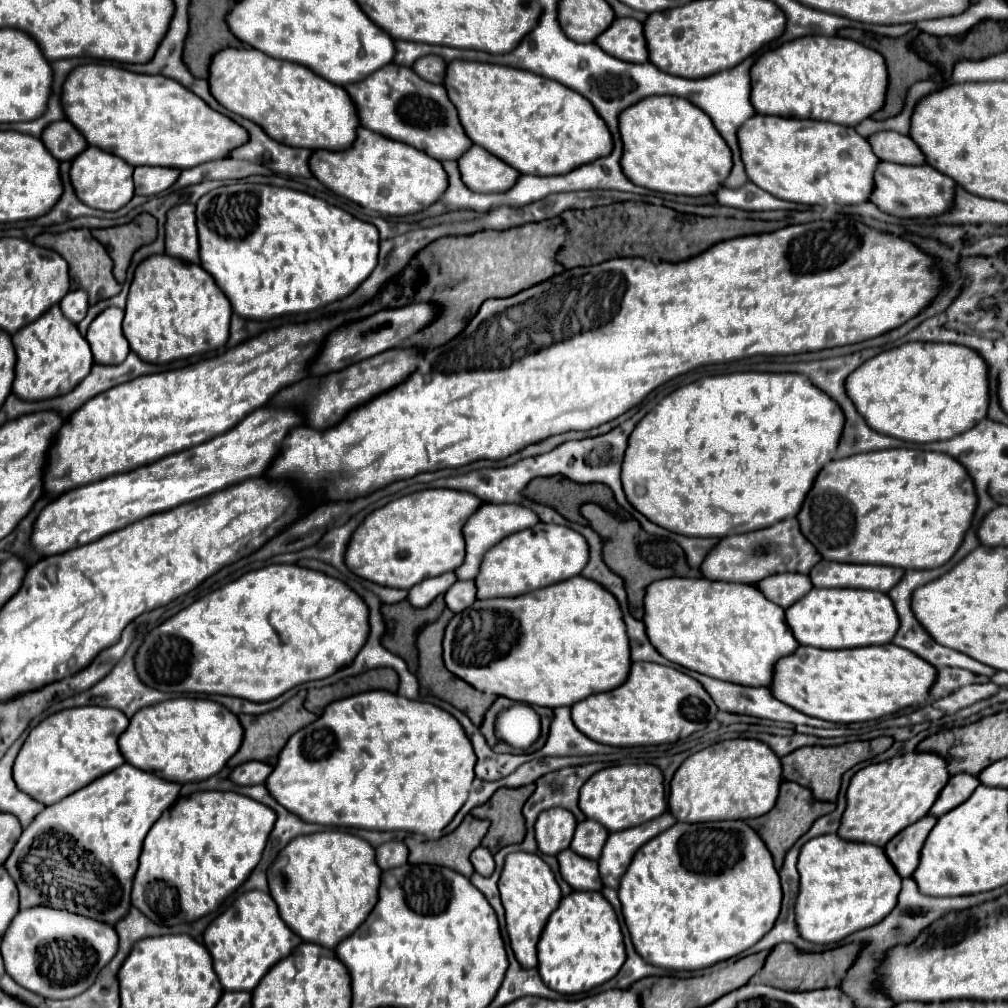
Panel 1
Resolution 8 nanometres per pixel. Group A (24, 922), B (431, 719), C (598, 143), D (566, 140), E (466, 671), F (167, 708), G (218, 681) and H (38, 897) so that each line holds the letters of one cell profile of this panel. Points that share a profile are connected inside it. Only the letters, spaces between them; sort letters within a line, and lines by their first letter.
A
B
C D
E
F
G
H

